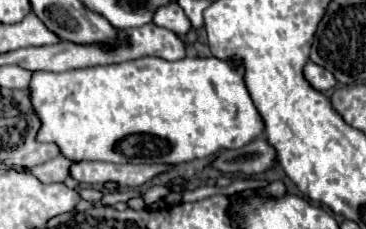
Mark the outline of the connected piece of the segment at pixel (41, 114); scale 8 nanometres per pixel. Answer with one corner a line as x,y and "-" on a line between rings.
147,56
123,64
79,68
61,74
33,72
27,92
41,122
37,140
57,144
61,154
71,162
95,160
117,164
181,164
211,156
223,148
241,148
263,132
263,120
249,98
241,66
235,70
231,64
213,56
187,56
175,62

